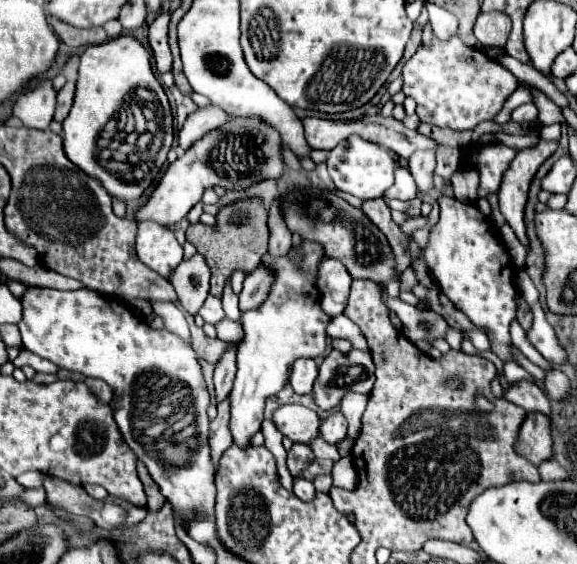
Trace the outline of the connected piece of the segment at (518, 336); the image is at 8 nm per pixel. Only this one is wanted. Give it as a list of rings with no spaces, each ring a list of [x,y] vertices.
[[[514,320],[512,323],[512,343],[534,363],[534,365],[538,365],[538,367],[542,367],[544,371],[552,371],[552,367],[550,367],[550,363],[532,347],[532,343],[528,341],[528,337],[526,337],[526,331],[518,325],[518,321]]]

